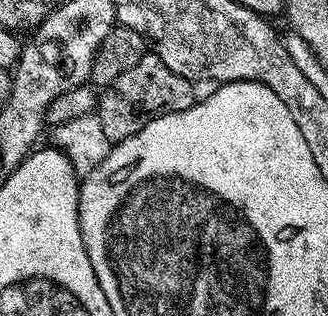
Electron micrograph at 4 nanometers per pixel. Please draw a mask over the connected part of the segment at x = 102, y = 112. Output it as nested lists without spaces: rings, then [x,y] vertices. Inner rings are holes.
[[[147,52],[140,64],[128,68],[128,72],[120,72],[120,76],[116,76],[116,80],[112,80],[112,84],[101,91],[96,113],[100,125],[104,127],[104,136],[108,136],[113,144],[132,136],[150,119],[186,110],[194,103],[190,79],[172,72],[172,68],[168,68],[168,64],[164,64],[157,54]]]

